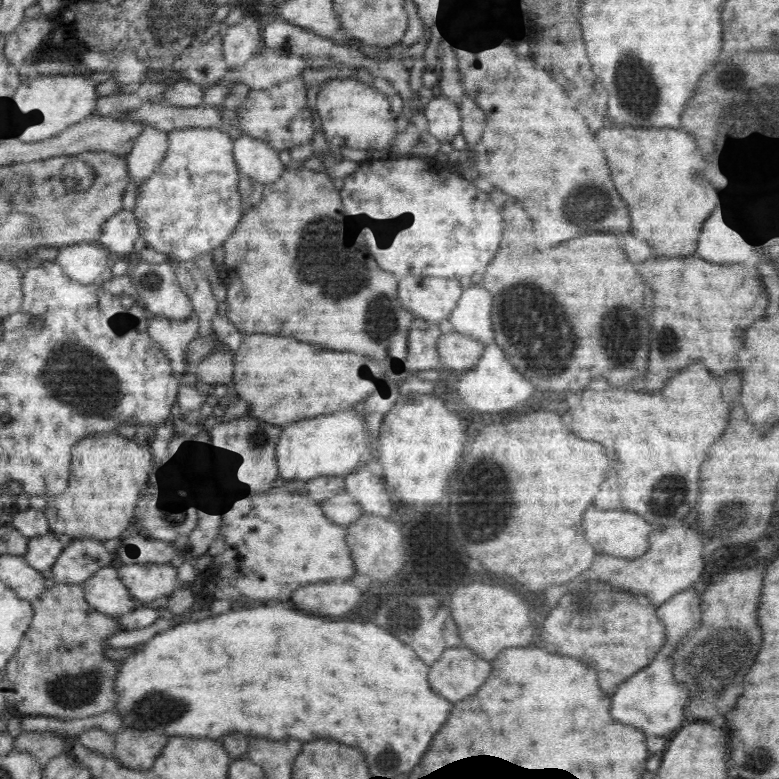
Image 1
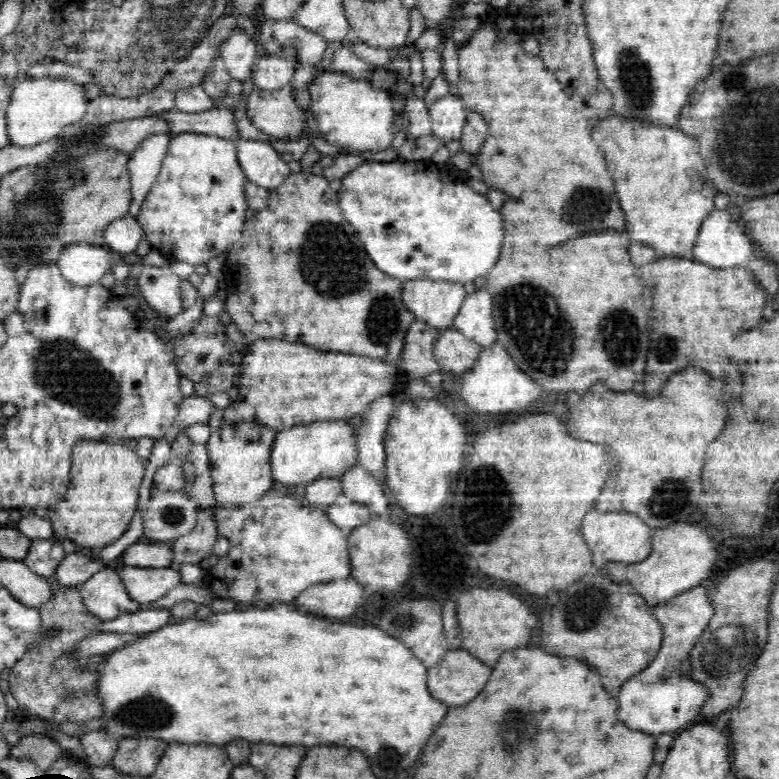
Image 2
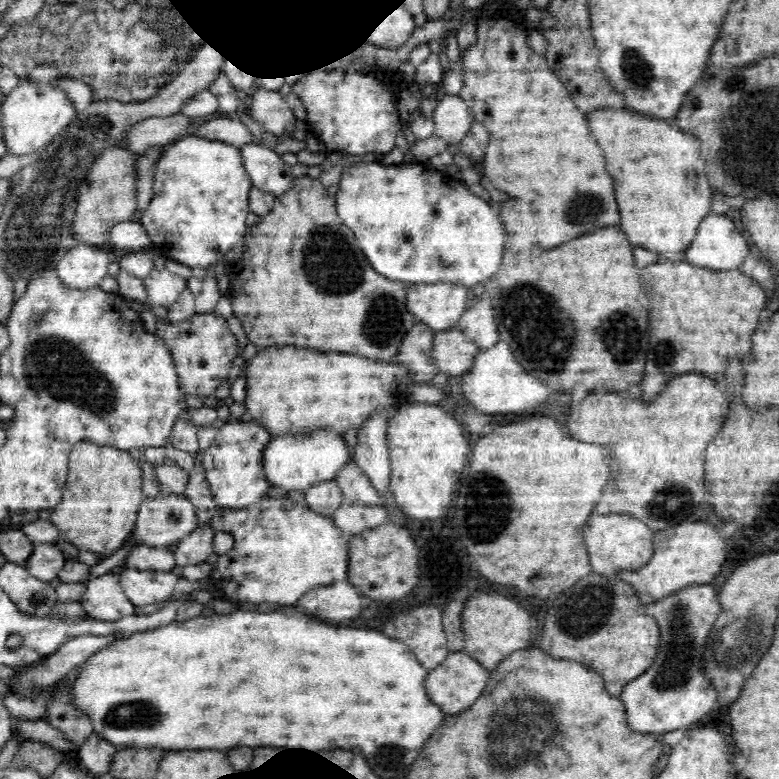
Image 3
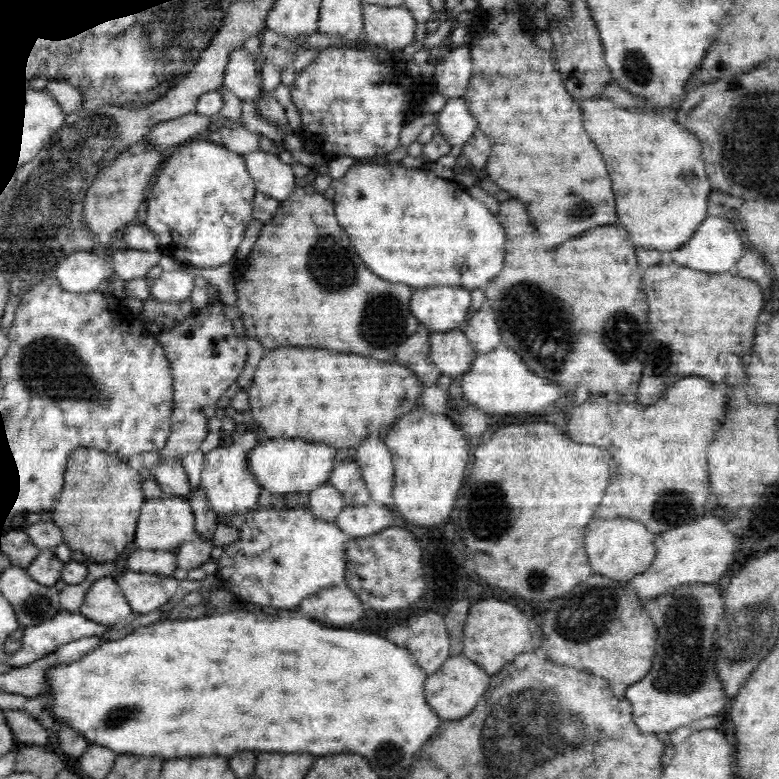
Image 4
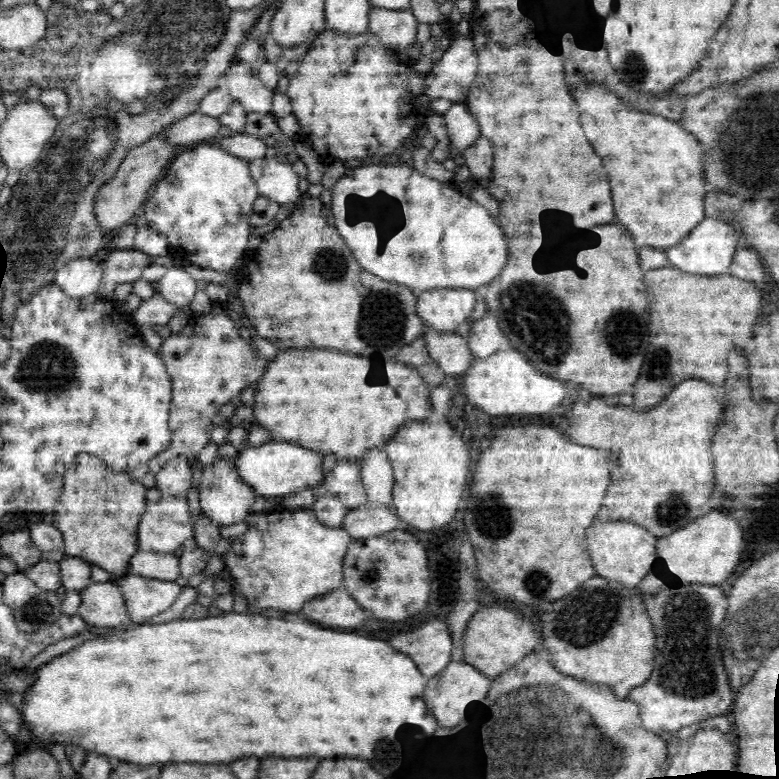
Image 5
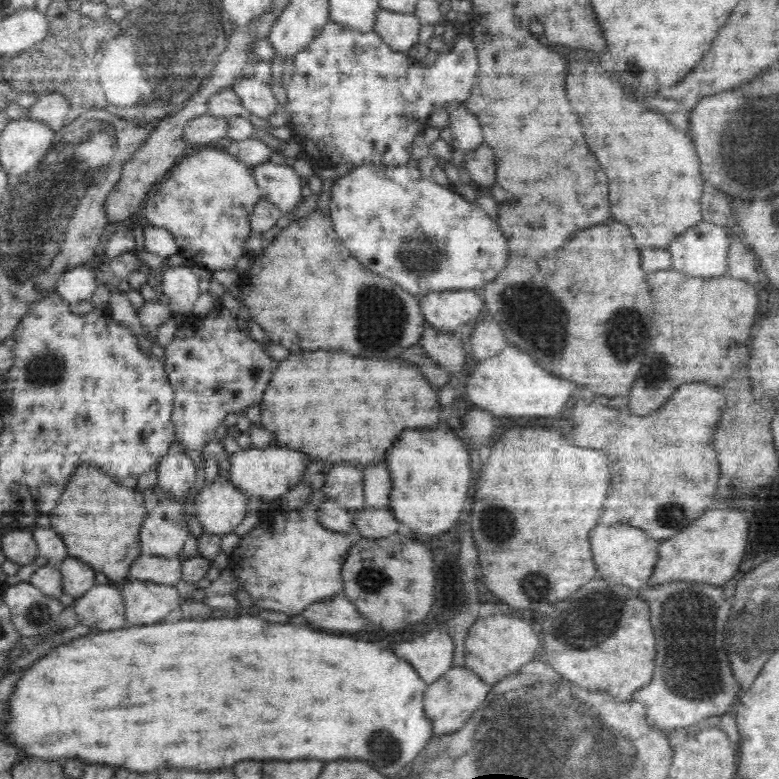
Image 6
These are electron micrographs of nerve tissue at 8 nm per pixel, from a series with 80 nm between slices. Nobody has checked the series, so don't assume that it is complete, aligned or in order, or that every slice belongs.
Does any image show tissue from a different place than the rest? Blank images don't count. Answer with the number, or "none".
none

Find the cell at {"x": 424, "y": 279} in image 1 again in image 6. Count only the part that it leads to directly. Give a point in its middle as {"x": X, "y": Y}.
{"x": 447, "y": 311}

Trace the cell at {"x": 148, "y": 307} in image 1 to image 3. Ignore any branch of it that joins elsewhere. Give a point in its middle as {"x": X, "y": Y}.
{"x": 164, "y": 287}

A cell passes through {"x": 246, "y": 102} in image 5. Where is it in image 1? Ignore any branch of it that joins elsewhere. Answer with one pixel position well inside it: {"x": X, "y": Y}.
{"x": 241, "y": 43}

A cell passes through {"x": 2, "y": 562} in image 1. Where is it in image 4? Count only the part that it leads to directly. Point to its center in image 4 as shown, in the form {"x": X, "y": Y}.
{"x": 35, "y": 603}

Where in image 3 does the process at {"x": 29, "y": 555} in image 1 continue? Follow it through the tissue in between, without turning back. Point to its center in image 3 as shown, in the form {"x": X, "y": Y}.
{"x": 45, "y": 563}

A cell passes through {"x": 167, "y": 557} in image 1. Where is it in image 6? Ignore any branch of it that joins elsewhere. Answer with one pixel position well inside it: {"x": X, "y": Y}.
{"x": 163, "y": 569}

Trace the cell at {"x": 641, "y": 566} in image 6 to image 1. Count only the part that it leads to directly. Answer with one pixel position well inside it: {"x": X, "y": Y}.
{"x": 623, "y": 533}

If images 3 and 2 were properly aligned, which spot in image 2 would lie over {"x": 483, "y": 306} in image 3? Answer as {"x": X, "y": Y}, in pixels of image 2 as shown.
{"x": 483, "y": 306}

